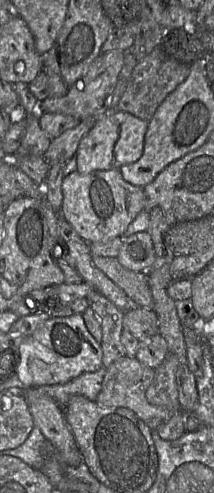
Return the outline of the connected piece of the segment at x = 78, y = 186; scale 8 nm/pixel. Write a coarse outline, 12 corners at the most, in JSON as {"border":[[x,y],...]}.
{"border":[[119,169],[65,176],[60,215],[89,244],[144,210]]}

